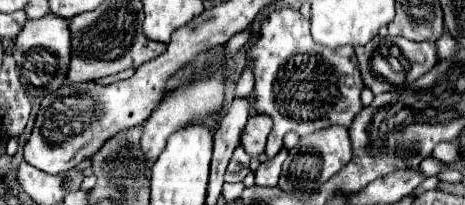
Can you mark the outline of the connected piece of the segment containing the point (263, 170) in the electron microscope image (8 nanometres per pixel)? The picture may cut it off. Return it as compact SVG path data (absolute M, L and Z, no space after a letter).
M280 150L278 156L268 158L266 162L260 164L260 168L256 170L256 186L276 186L278 184L278 176L282 170L282 162L286 160L286 150Z

